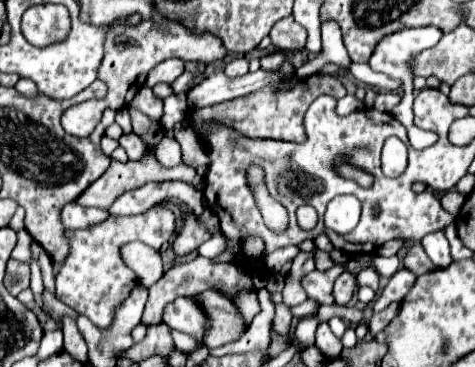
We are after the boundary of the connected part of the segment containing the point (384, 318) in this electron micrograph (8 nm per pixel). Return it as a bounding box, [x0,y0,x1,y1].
[368,302,400,338]

